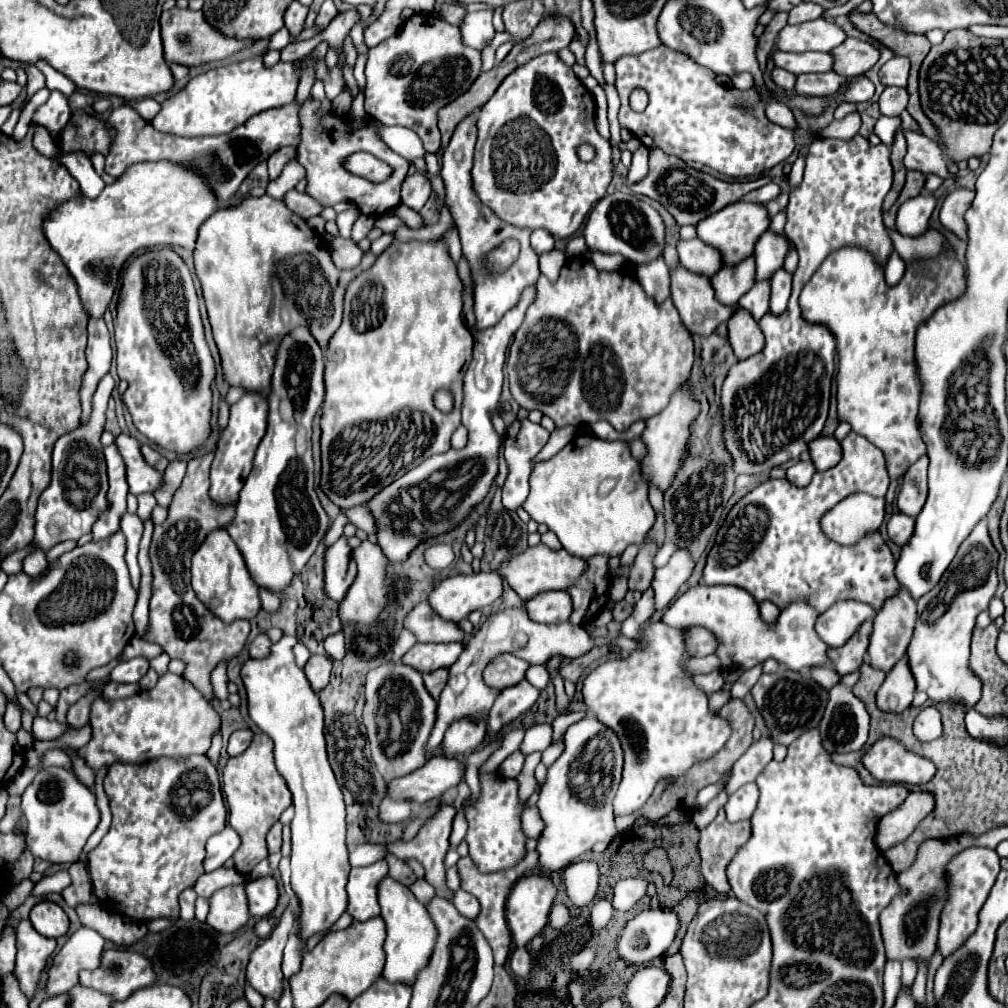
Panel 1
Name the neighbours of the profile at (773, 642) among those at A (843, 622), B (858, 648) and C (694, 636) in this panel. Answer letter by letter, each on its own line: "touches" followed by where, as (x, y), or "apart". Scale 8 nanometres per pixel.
A: touches (818, 635)
B: touches (829, 656)
C: touches (709, 631)

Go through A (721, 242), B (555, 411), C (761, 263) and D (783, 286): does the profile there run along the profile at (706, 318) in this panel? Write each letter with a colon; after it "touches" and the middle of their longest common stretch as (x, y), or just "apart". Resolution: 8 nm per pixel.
A: apart
B: touches (680, 317)
C: apart
D: apart

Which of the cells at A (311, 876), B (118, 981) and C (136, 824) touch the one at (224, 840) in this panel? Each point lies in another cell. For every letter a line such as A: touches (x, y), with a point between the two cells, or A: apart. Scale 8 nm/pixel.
A: apart
B: apart
C: touches (205, 846)

